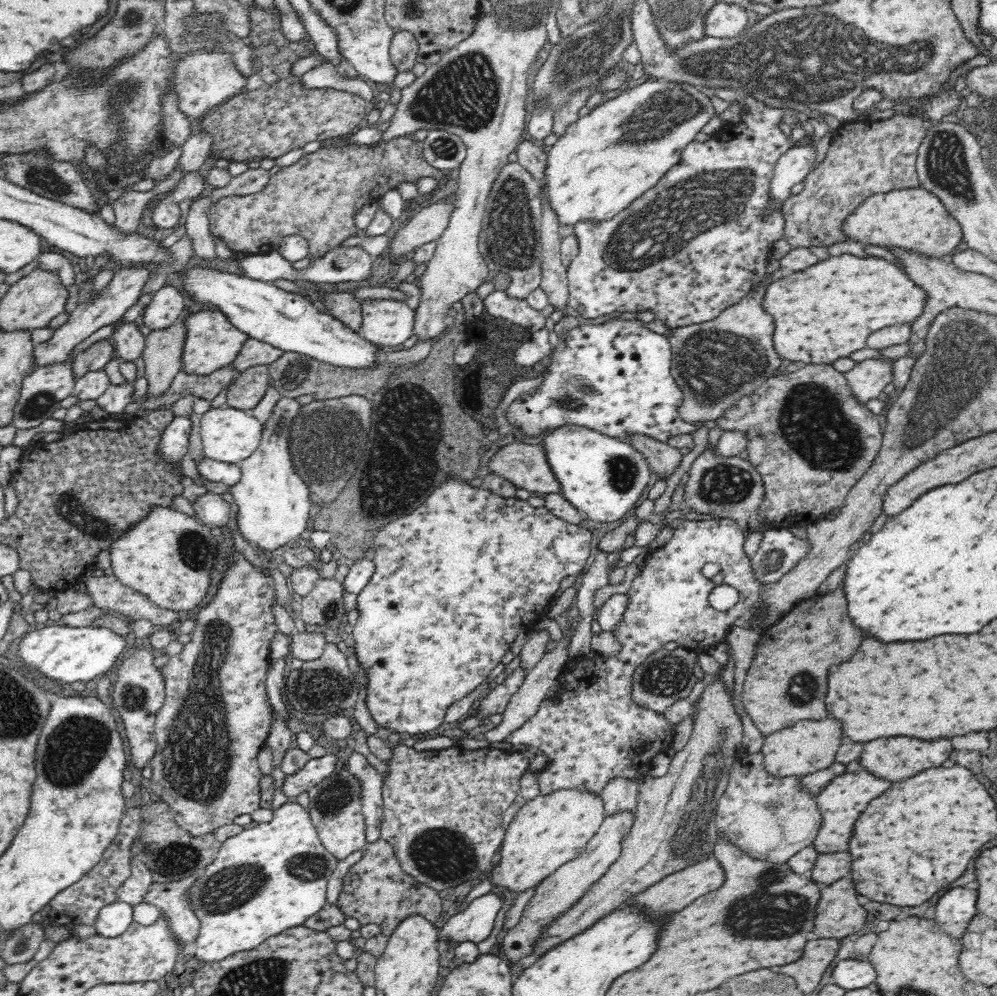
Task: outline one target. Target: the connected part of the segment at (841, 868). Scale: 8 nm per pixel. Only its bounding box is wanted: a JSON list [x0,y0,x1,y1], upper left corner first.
[807,852,852,887]

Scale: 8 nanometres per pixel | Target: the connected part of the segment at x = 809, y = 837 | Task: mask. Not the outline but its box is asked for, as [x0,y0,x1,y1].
[715,746,822,863]

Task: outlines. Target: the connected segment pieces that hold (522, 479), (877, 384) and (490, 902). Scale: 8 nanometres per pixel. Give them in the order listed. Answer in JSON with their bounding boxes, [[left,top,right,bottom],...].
[[489,440,561,495],[845,359,894,403],[440,891,504,944]]

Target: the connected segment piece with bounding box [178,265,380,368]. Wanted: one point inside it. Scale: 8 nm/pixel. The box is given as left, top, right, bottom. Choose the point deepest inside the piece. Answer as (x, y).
(288, 321)

